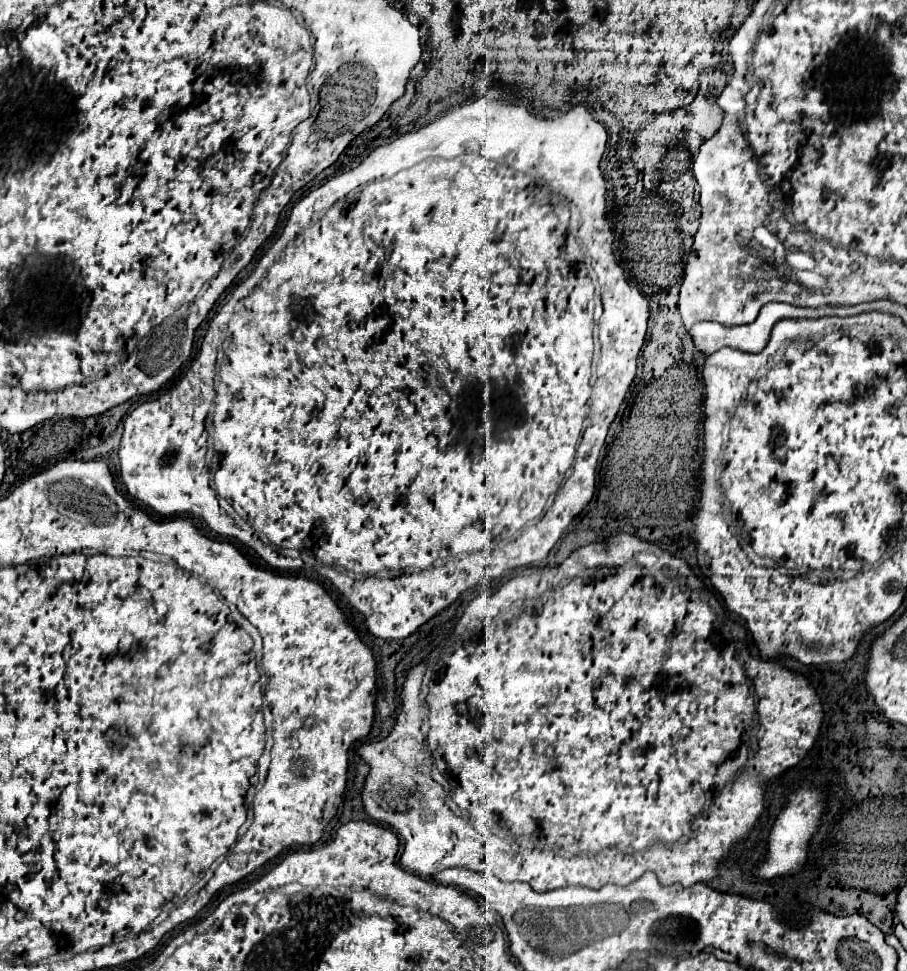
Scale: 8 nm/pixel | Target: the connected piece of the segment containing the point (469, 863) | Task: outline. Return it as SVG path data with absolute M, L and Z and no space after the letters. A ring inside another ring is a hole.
M622 532L610 538L608 544L589 544L575 550L558 566L533 569L529 574L511 578L489 599L487 599L487 592L476 596L467 605L463 616L457 623L458 628L454 630L452 640L444 642L442 650L436 650L436 654L432 654L432 660L430 660L430 684L428 684L428 694L426 694L430 732L428 732L426 748L430 750L438 772L448 780L450 791L447 791L447 796L446 792L442 792L442 784L432 780L432 758L422 744L422 722L424 722L426 708L420 698L420 686L422 686L422 676L426 672L424 664L418 664L416 668L408 672L408 678L402 690L402 708L396 714L396 724L392 732L388 734L388 738L382 742L364 744L358 750L360 756L370 766L370 774L366 776L366 786L362 790L364 808L376 822L384 822L392 826L404 838L404 852L402 852L400 864L408 870L414 870L414 874L424 876L424 878L438 874L442 868L468 868L474 872L492 874L502 882L526 882L538 892L564 888L570 884L600 888L600 886L610 884L612 880L614 880L612 884L616 886L626 886L632 882L630 878L638 880L644 872L654 872L662 886L682 884L688 888L696 882L706 882L714 878L718 872L718 860L730 850L734 842L738 842L740 838L746 838L748 832L754 828L756 820L760 818L764 810L764 792L762 792L764 782L796 766L814 746L814 740L820 732L822 704L820 704L820 698L816 696L816 690L804 676L788 672L786 668L778 666L774 660L766 660L766 668L762 668L762 678L758 680L756 676L756 686L750 686L748 680L751 682L750 679L755 678L754 675L761 673L761 663L764 659L755 657L751 653L741 652L743 665L747 662L746 678L742 662L738 660L734 652L734 646L722 640L722 632L720 632L720 640L712 640L716 638L716 632L718 632L718 614L710 608L708 602L702 602L698 590L703 586L702 579L695 576L684 560L674 558L668 552L660 550L658 546L650 546ZM663 567L675 570L682 578L676 576L676 580L668 580L668 576L656 576L656 572L652 572L652 568ZM756 712L760 728L763 729L759 730L757 735L760 747L756 748L755 755L748 760L748 765L740 773L740 779L734 783L732 776L740 772L740 768L744 766L748 758L748 746L744 746L742 736L746 728L754 722Z

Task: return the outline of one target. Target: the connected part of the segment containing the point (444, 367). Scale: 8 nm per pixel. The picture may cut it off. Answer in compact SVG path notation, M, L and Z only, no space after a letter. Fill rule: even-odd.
M490 88L482 98L478 98L476 102L472 102L468 106L450 108L442 120L436 120L436 122L432 122L424 128L405 133L408 135L398 136L391 143L374 148L370 152L370 156L364 158L365 161L362 160L359 166L334 177L297 202L291 210L282 234L258 261L252 276L248 276L246 280L234 287L230 300L212 318L210 328L204 336L204 342L202 342L200 354L190 364L184 378L180 382L176 382L174 388L170 388L166 394L158 396L156 400L140 404L124 420L124 432L122 432L118 456L120 456L120 476L122 476L122 482L126 486L126 492L132 498L150 506L156 514L162 514L162 516L172 516L172 514L178 514L178 512L202 516L206 520L206 524L216 534L232 536L232 538L244 542L252 550L256 550L256 554L274 569L295 571L315 567L315 571L317 570L320 575L327 578L348 598L350 606L354 606L358 612L364 614L368 630L382 640L408 638L422 624L426 624L430 618L434 618L444 608L448 608L464 590L476 586L484 578L490 578L490 580L492 578L502 578L508 572L508 568L520 568L520 566L542 562L550 554L554 544L560 540L560 536L568 530L572 520L578 518L584 512L584 508L588 506L588 502L594 496L598 456L600 456L604 438L608 434L608 428L614 422L614 418L616 418L616 414L618 414L618 410L620 410L620 406L622 406L622 402L624 402L624 398L626 398L632 382L634 382L636 366L638 366L638 354L640 354L640 350L646 342L650 302L648 302L648 298L642 296L642 292L638 288L634 288L626 282L626 276L624 276L622 268L618 266L616 256L612 252L614 236L612 227L605 217L606 180L602 180L604 176L602 176L602 170L600 169L600 160L602 160L602 154L604 154L604 148L606 148L606 138L608 138L604 126L590 116L586 106L572 106L566 114L562 114L558 118L536 116L532 120L532 116L536 116L536 114L528 112L521 102L507 101L502 98L500 88ZM592 359L599 362L595 367L596 378L592 378L591 381L592 391L590 396L590 362L592 362ZM588 398L590 398L589 416ZM584 418L585 420L591 420L588 430L585 431L583 431L582 425ZM572 460L574 474L572 474L572 478L566 478L566 472L573 468Z

